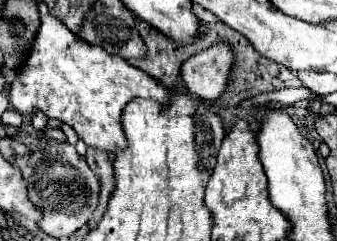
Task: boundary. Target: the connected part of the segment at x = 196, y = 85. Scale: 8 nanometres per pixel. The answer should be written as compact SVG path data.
M220 42L188 58L180 68L180 76L184 78L186 90L192 96L198 96L202 100L216 100L226 90L232 62L234 54L230 46Z

